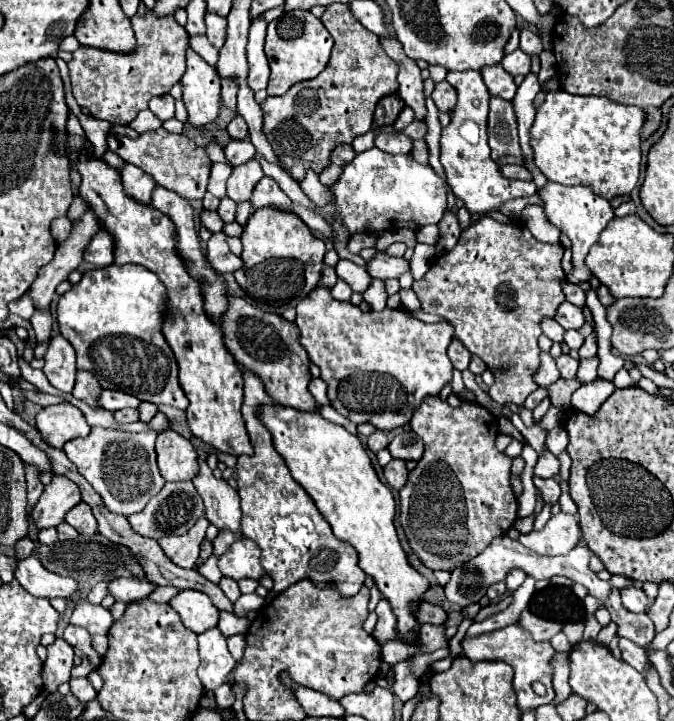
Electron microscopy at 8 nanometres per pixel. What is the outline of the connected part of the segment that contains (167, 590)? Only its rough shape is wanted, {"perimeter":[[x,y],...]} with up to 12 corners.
{"perimeter":[[172,586],[157,587],[149,596],[157,603],[168,603],[178,593]]}

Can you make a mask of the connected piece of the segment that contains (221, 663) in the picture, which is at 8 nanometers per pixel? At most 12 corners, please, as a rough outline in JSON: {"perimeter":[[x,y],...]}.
{"perimeter":[[216,629],[198,635],[198,677],[218,689],[234,659]]}

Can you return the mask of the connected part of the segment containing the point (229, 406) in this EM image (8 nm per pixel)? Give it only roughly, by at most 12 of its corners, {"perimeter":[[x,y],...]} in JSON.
{"perimeter":[[82,149],[80,195],[168,291],[172,347],[192,433],[252,455],[244,379],[174,253],[174,225],[132,201],[120,171]]}

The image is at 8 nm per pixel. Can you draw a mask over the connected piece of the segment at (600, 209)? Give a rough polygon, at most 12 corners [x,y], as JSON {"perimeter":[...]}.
{"perimeter":[[548,181],[537,194],[548,219],[570,237],[567,276],[592,279],[586,255],[614,219],[590,187]]}

